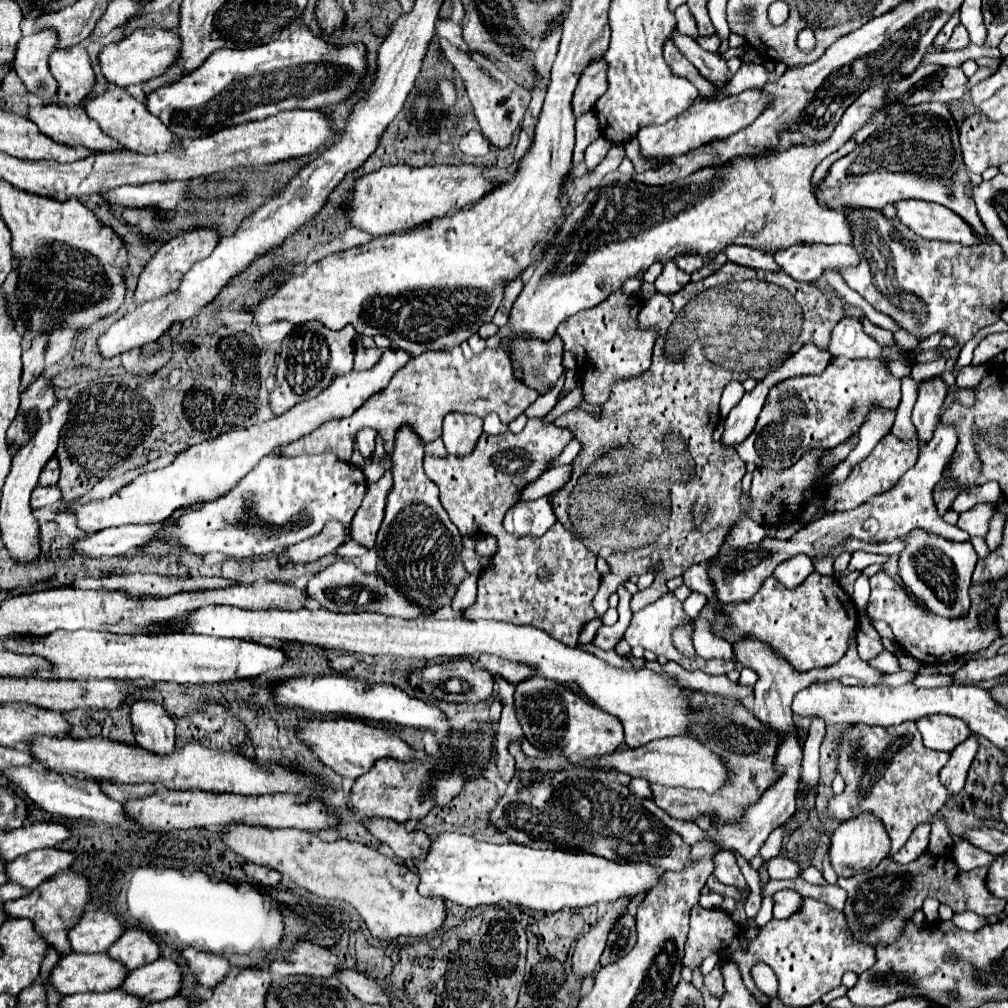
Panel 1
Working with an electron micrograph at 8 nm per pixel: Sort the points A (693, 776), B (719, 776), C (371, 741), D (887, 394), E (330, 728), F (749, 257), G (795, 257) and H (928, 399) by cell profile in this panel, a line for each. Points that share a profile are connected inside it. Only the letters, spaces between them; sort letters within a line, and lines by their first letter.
A B
C E
D
F
G
H

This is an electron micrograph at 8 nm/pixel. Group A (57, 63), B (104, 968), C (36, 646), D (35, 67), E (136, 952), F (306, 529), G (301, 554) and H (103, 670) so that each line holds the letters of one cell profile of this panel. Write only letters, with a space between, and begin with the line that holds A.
A
B
C H
D
E
F
G

